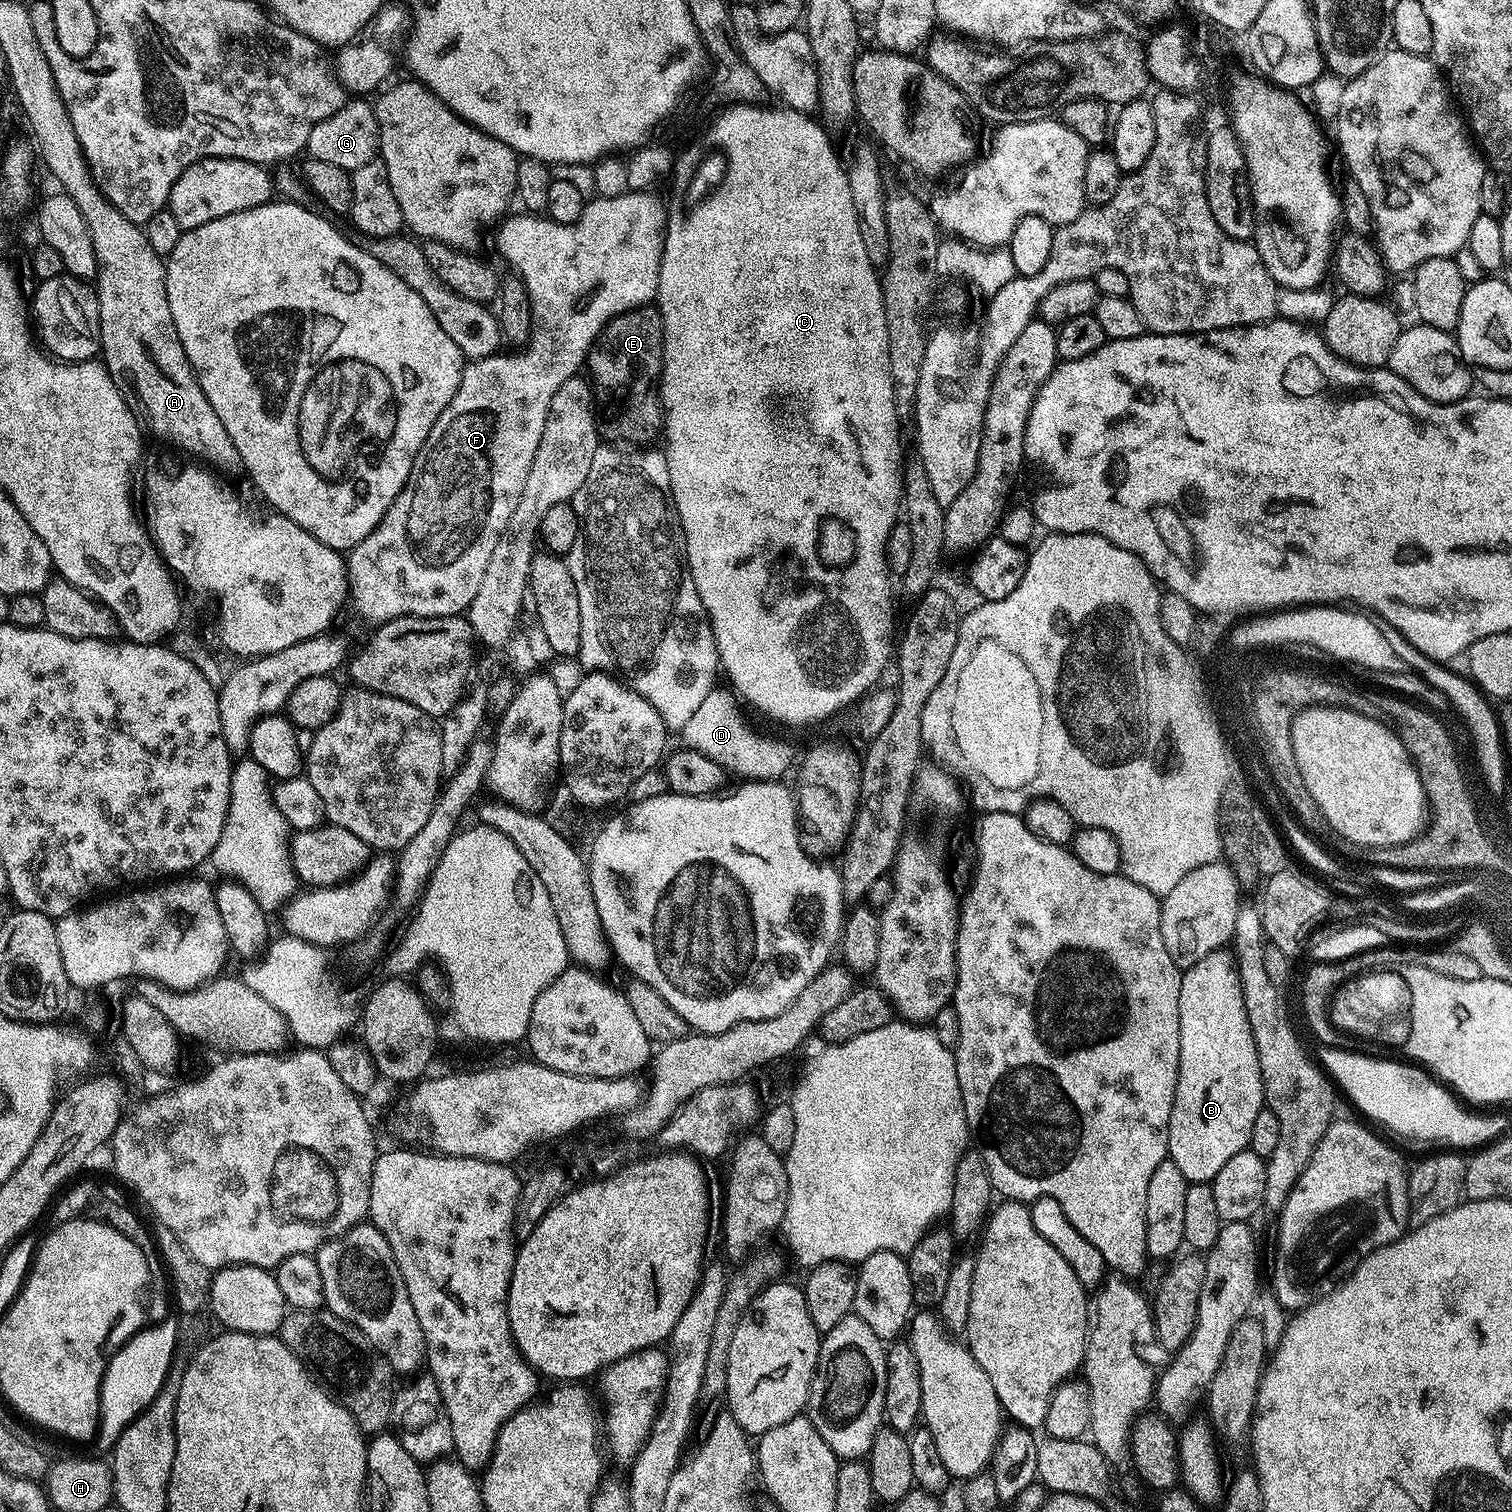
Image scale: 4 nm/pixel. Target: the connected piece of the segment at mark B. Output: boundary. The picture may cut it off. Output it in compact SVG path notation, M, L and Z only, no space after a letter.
M1219 950L1208 953L1201 961L1198 961L1196 965L1187 969L1181 975L1178 1010L1180 1011L1180 1069L1178 1070L1176 1093L1174 1094L1174 1106L1170 1110L1170 1122L1168 1123L1168 1159L1174 1162L1174 1166L1178 1166L1178 1170L1182 1170L1182 1174L1189 1182L1207 1184L1216 1177L1218 1170L1222 1170L1222 1166L1226 1166L1226 1162L1230 1162L1230 1158L1234 1158L1234 1154L1243 1152L1248 1148L1254 1118L1258 1118L1260 1111L1266 1107L1264 1103L1264 1083L1258 1062L1258 1050L1254 1046L1254 1034L1250 1030L1250 1022L1246 1016L1246 1002L1240 985L1240 975L1231 951Z

